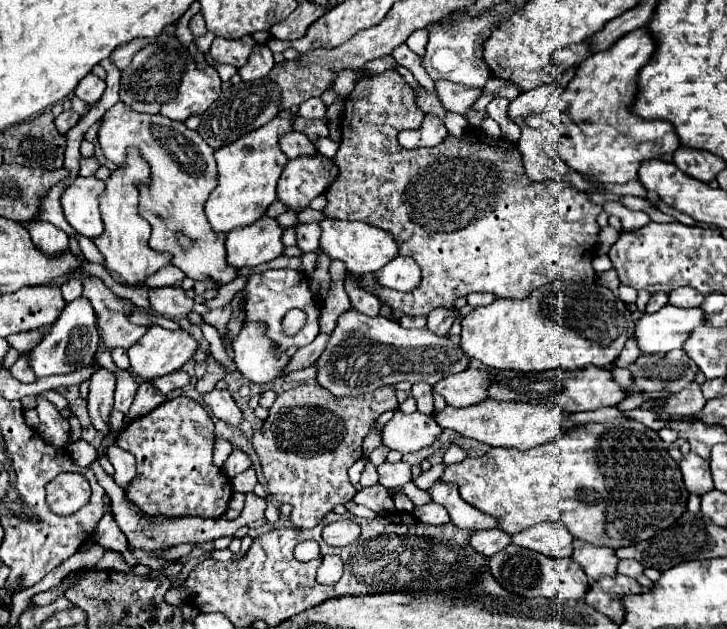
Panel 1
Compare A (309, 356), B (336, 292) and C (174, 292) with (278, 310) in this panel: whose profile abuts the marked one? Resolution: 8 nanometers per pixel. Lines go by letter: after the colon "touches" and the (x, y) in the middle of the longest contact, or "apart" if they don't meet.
A: touches (310, 342)
B: touches (318, 318)
C: apart

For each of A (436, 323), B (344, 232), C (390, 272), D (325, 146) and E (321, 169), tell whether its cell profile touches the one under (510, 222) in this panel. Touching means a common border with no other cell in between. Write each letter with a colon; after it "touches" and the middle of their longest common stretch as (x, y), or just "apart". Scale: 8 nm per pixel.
A: touches (438, 308)
B: touches (370, 225)
C: touches (397, 289)
D: touches (337, 151)
E: touches (336, 176)

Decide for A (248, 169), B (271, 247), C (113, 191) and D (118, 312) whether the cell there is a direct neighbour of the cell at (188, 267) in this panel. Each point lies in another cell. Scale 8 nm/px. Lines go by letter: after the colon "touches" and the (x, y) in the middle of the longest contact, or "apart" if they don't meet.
A: touches (208, 198)
B: touches (225, 256)
C: touches (139, 200)
D: apart

